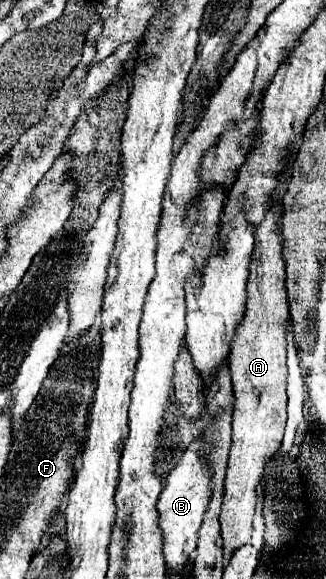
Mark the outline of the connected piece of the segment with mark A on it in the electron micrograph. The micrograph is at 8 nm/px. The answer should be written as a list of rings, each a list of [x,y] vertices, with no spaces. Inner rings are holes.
[[[281,187],[273,193],[273,207],[265,221],[255,229],[255,249],[251,255],[251,275],[247,283],[247,311],[243,323],[237,329],[237,337],[231,345],[229,371],[233,379],[235,407],[233,407],[233,443],[229,451],[229,465],[223,485],[223,507],[219,515],[223,555],[231,557],[243,543],[249,543],[253,531],[253,517],[257,509],[257,485],[263,479],[265,465],[279,451],[285,431],[285,323],[289,321],[289,305],[285,291],[285,263],[283,263],[283,239],[277,225],[277,197]]]

